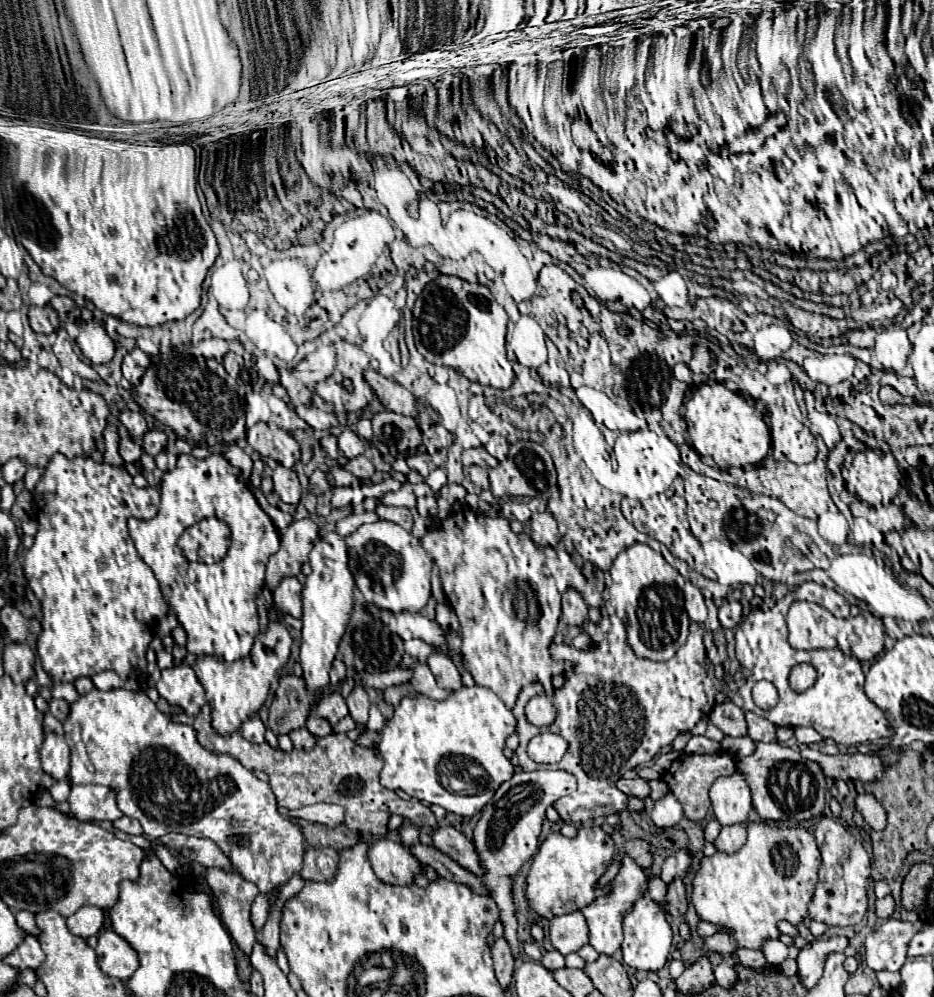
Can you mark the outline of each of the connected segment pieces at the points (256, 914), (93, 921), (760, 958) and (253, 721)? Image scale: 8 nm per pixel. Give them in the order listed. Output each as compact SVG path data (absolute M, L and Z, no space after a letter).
M259 894L251 906L251 924L259 932L269 914L269 894Z
M83 906L67 918L67 928L79 938L95 936L103 928L103 910L95 906Z
M737 948L737 954L739 962L743 966L749 966L749 968L755 968L755 970L763 970L767 968L767 962L765 962L765 956L759 954L757 950L749 950L749 948Z
M251 716L249 720L245 720L241 724L241 734L243 738L247 738L249 742L255 742L255 744L263 744L265 742L265 724L261 722L259 716Z

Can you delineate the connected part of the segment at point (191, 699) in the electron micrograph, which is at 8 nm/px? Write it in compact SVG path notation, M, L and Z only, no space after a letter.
M187 654L187 658L183 660L181 666L173 666L173 668L167 668L161 672L161 680L157 682L157 692L161 698L165 698L169 704L173 706L181 706L185 710L187 716L197 716L197 712L201 710L201 704L205 704L205 688L201 686L195 670L193 670L193 664L197 662L197 656L195 654Z

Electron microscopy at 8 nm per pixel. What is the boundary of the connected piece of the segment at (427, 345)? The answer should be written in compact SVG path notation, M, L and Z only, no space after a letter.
M439 276L425 286L415 302L415 346L429 362L455 368L473 382L493 388L509 388L515 374L505 356L507 320L507 312L485 286L469 284L455 276Z

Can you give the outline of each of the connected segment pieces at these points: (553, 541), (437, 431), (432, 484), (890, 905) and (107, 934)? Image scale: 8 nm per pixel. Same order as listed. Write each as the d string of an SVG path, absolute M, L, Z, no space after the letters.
M537 512L531 516L531 538L539 548L547 546L556 548L562 538L558 524L549 512Z
M435 424L422 433L422 439L426 448L440 450L451 447L455 437L442 425Z
M441 468L431 470L429 476L425 478L425 484L427 484L433 492L439 492L439 490L447 484L447 474L445 474L445 470L441 470Z
M885 896L885 898L877 900L877 904L875 904L875 914L877 914L879 918L883 918L883 920L885 920L885 918L891 918L893 910L895 910L893 896Z
M103 930L95 948L99 956L99 968L119 980L129 980L139 968L139 956L133 946L121 938L115 930Z

